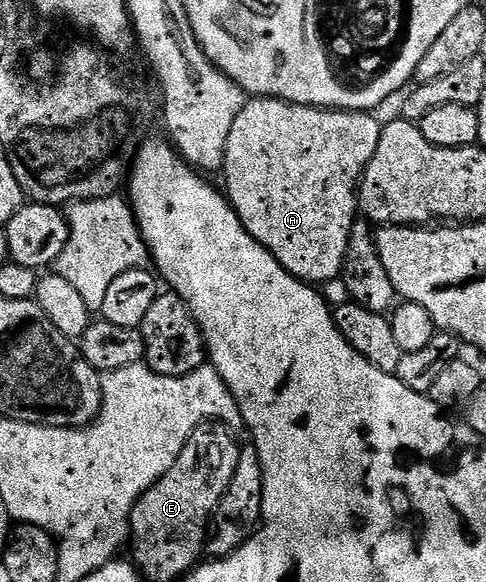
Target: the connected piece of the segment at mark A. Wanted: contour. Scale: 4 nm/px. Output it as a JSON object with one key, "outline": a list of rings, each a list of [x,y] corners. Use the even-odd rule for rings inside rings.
{"outline":[[[259,97],[247,100],[246,105],[236,115],[236,123],[232,123],[232,132],[228,134],[228,147],[226,148],[226,173],[225,196],[238,213],[242,225],[262,246],[270,252],[277,261],[286,268],[293,277],[307,283],[321,283],[331,281],[342,275],[344,259],[348,251],[348,239],[359,216],[358,208],[358,183],[362,173],[368,167],[372,155],[376,155],[376,147],[380,143],[382,125],[366,111],[331,111],[328,109],[315,109],[313,105],[296,105],[292,101],[280,101],[277,97]]]}

